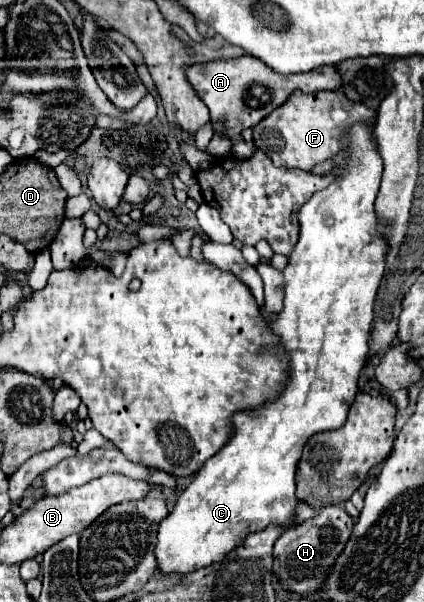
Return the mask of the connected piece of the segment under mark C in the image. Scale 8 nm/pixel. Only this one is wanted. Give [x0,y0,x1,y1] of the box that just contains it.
[156,124,386,574]

